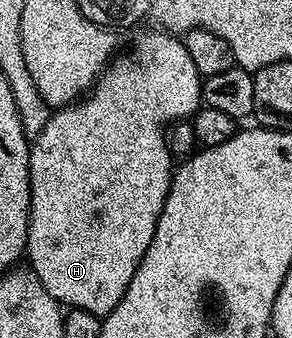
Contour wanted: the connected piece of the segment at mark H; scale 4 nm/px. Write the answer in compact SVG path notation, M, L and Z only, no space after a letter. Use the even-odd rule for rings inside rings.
M167 31L155 32L142 34L133 43L129 53L122 54L123 52L121 52L119 55L113 56L112 60L108 62L107 69L101 73L100 78L92 86L87 96L71 105L64 106L62 109L55 110L51 119L46 123L46 127L42 127L42 135L35 137L28 150L30 195L32 198L28 212L27 264L32 272L38 275L42 287L46 287L46 291L50 291L50 295L55 301L59 301L61 306L68 309L90 311L95 317L101 319L107 317L110 311L114 311L114 307L118 307L122 295L126 295L126 287L130 287L130 279L134 279L134 271L138 271L138 267L150 247L150 239L154 239L158 215L162 215L162 207L166 203L168 189L172 186L174 172L174 158L172 152L168 150L166 130L174 121L191 118L202 105L200 96L202 78L198 67L194 67L193 61L190 60L183 40Z

